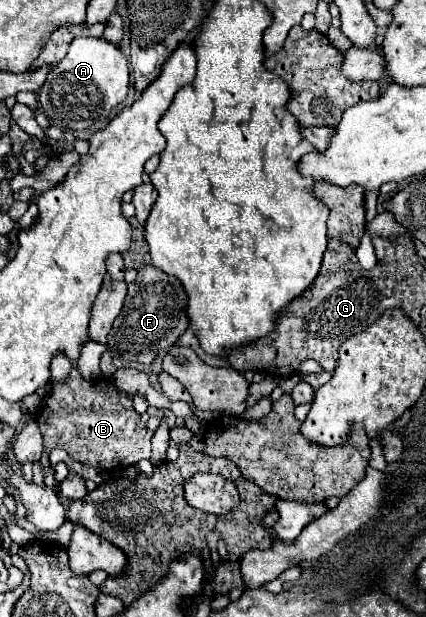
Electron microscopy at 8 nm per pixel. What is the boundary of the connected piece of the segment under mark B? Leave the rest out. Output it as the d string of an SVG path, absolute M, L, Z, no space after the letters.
M75 367L65 383L51 383L49 393L43 397L37 423L45 443L41 457L43 467L49 467L49 453L55 447L65 449L73 461L95 469L129 467L151 455L153 433L135 413L133 403L113 391L109 377L87 381Z

